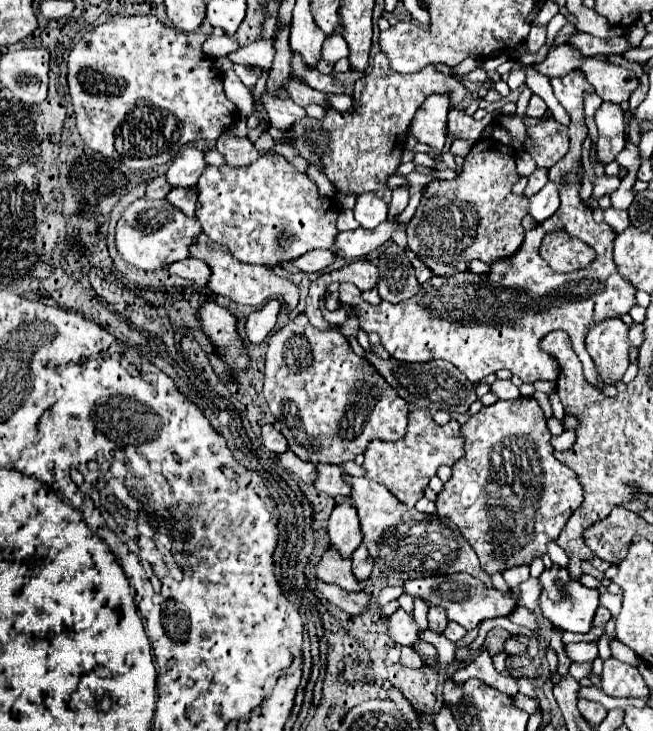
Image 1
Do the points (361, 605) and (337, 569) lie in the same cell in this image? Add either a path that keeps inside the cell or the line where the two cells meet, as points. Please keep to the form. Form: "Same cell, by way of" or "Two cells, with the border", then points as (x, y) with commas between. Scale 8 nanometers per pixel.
Two cells, with the border (318, 580), (324, 581), (325, 583), (338, 585), (341, 589), (350, 592), (357, 592), (363, 590)

